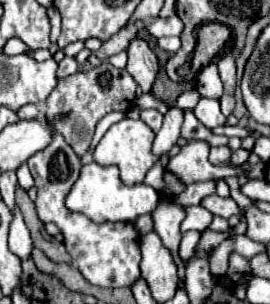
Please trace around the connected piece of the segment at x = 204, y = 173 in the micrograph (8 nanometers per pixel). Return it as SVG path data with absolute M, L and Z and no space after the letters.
M190 141L180 149L176 157L170 159L168 169L178 175L186 185L198 183L198 181L210 181L229 176L241 176L244 173L239 167L218 167L208 161L210 145L206 141Z

